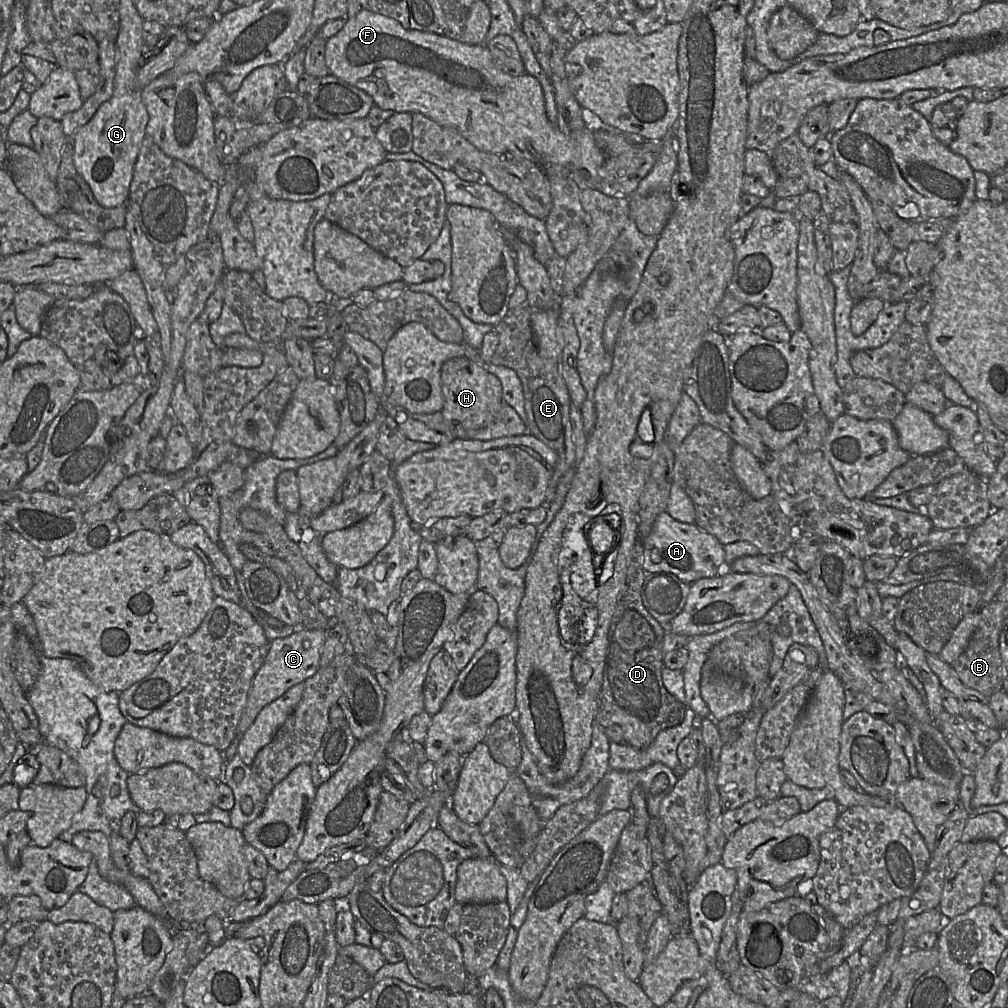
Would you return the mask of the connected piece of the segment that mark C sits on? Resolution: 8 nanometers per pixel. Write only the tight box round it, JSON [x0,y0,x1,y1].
[236,628,327,736]

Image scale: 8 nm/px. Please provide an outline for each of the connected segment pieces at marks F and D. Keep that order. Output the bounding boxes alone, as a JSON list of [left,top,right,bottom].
[[325,10,607,189],[596,541,686,749]]

